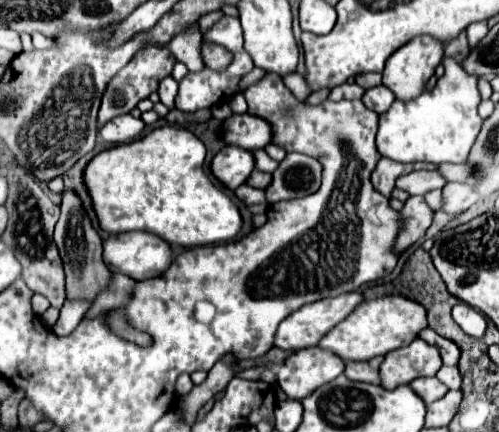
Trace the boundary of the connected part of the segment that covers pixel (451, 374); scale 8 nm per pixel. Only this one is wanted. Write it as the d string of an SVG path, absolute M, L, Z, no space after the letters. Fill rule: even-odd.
M442 366L436 374L436 378L440 382L444 382L448 386L448 390L458 390L460 388L460 382L462 382L462 376L458 372L456 366Z

